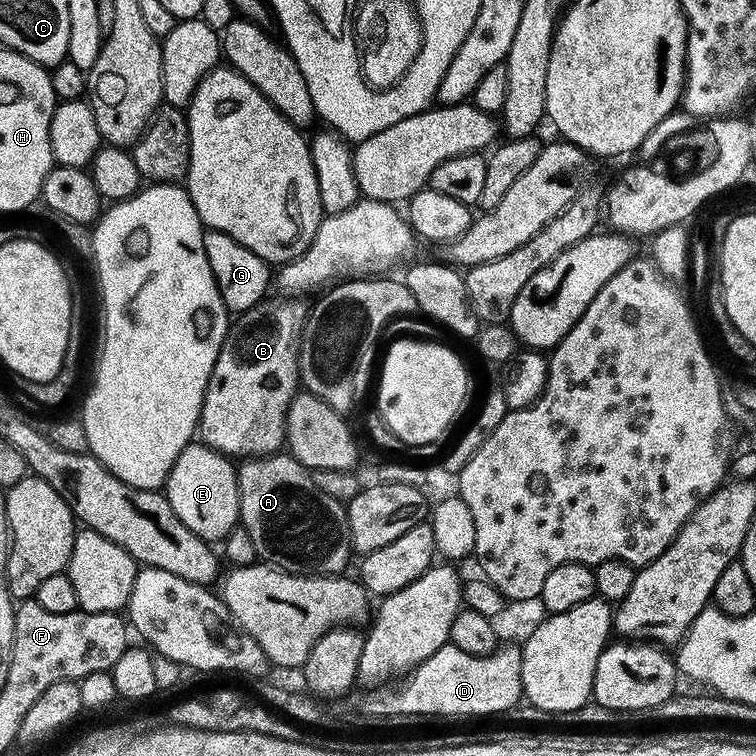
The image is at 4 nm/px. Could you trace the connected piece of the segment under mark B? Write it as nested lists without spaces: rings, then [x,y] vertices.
[[[299,295],[271,296],[235,317],[204,392],[199,439],[227,456],[273,455],[286,438],[285,418],[299,385],[300,339],[310,308]]]

